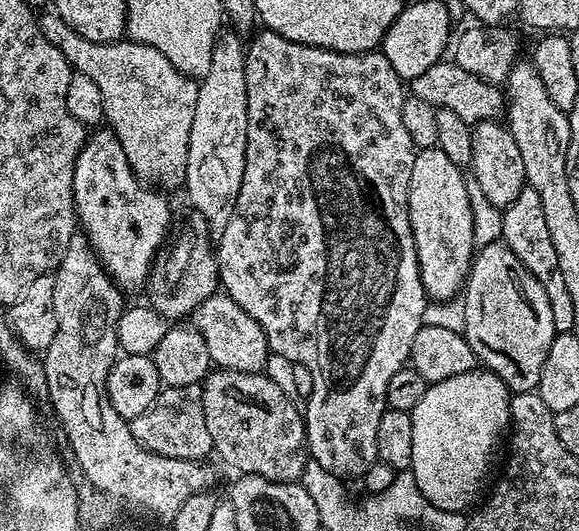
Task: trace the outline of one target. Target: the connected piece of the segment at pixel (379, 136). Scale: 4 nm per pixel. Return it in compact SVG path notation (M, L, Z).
M263 29L263 30L260 30L260 31L259 31L259 32L258 32L258 34L256 34L256 35L255 35L255 36L254 36L254 38L255 38L255 37L256 37L256 39L255 39L255 40L253 40L253 41L252 41L252 43L250 43L250 42L248 42L248 43L247 43L247 44L246 44L246 47L245 47L245 93L246 93L246 94L247 94L247 144L246 144L246 145L245 145L245 173L244 173L244 174L243 174L243 180L242 180L242 181L241 181L241 193L237 193L237 205L233 205L233 217L229 217L229 225L225 225L225 233L221 233L221 234L220 234L220 235L218 235L218 236L217 236L217 258L218 258L218 260L219 260L219 282L220 282L220 284L221 284L221 287L222 287L222 290L223 290L223 291L224 291L224 292L225 292L225 294L226 294L226 295L228 295L228 296L229 296L229 298L232 298L232 299L233 299L233 301L235 301L235 302L236 302L236 303L238 303L238 305L241 305L241 308L242 308L242 309L245 309L245 312L247 312L247 313L249 313L249 315L250 315L250 316L251 316L251 317L253 317L253 320L254 320L254 321L257 321L257 323L258 323L258 324L259 324L259 326L260 326L260 327L261 327L261 329L263 329L263 330L264 330L264 333L265 333L265 337L266 337L266 338L267 338L267 339L268 339L268 345L269 345L269 347L270 347L270 350L271 350L271 351L272 351L272 352L274 352L274 354L276 354L276 355L280 355L280 356L281 356L281 357L289 357L289 361L290 361L290 362L291 362L291 363L294 363L294 364L297 364L297 363L300 363L300 364L301 364L301 365L305 365L305 368L307 368L307 369L309 369L309 371L310 371L310 373L311 373L311 374L312 374L312 375L313 375L313 391L312 391L312 393L311 393L311 395L310 395L310 396L308 396L308 397L307 397L307 398L306 398L306 399L305 399L305 447L306 447L306 450L307 450L307 451L308 451L308 452L309 452L309 455L310 455L310 458L311 458L311 459L312 459L312 460L315 460L315 461L316 461L316 463L317 463L317 464L318 464L318 465L321 465L321 467L322 467L322 469L325 469L325 470L326 470L326 471L328 471L328 472L329 472L329 473L331 473L331 474L335 474L335 475L338 475L338 476L340 476L340 477L347 477L347 475L355 475L355 477L362 477L362 476L363 476L363 475L364 475L364 474L365 474L365 473L366 473L366 471L367 471L367 470L368 470L368 469L369 469L369 465L373 465L373 464L374 464L374 463L376 463L376 462L377 462L377 460L378 460L378 457L379 457L379 454L378 454L378 453L377 453L377 425L381 425L381 417L382 417L382 416L383 416L383 415L384 415L384 413L386 413L386 411L388 411L388 410L389 410L389 408L388 408L388 405L387 405L387 390L388 390L388 389L389 389L389 380L390 380L390 379L391 379L391 378L392 378L392 377L393 377L393 373L397 373L397 369L401 369L401 368L402 368L402 367L406 367L406 366L408 366L408 363L409 363L409 360L410 360L410 357L411 357L411 346L412 346L412 345L413 345L413 341L414 341L414 338L415 338L415 337L417 337L417 331L418 331L418 330L421 330L421 329L422 329L422 327L423 327L423 325L424 325L424 321L423 321L423 314L424 314L424 313L425 313L425 309L426 309L426 308L427 308L427 307L428 307L428 305L429 305L429 300L428 300L428 298L427 298L427 291L426 291L426 289L424 289L424 288L423 288L423 282L422 282L422 281L421 281L421 273L420 273L420 272L419 272L419 262L418 262L418 261L417 261L417 249L416 249L416 248L415 248L415 242L414 242L414 241L413 241L413 229L412 229L412 228L411 228L411 222L410 222L410 221L409 221L409 177L410 177L410 176L411 176L411 174L413 174L413 161L414 161L414 160L415 160L415 153L416 153L416 150L417 150L417 149L416 149L416 148L415 148L415 146L414 146L414 145L413 145L413 141L412 141L412 140L411 140L411 138L410 138L410 137L409 137L409 133L408 133L408 132L407 132L407 131L406 131L406 130L405 130L405 121L404 121L404 120L403 120L403 101L404 101L404 98L405 98L405 83L404 83L404 81L403 81L403 80L402 80L402 79L399 79L399 77L398 77L398 75L397 75L397 73L395 73L395 72L394 72L394 71L393 71L393 66L391 66L391 65L390 65L390 63L389 63L389 61L387 61L387 60L386 60L386 57L385 57L385 56L384 56L384 55L383 55L383 52L382 52L382 50L379 50L379 49L376 49L376 50L373 50L373 51L363 51L363 52L361 52L361 53L360 53L360 55L358 55L358 54L357 54L357 53L341 53L341 52L340 52L340 51L330 51L330 50L329 50L329 49L325 49L325 48L324 48L324 47L310 47L310 46L309 46L309 45L305 45L305 44L304 44L304 43L298 43L298 42L297 42L297 41L289 41L289 40L288 40L288 39L286 39L286 38L285 38L285 37L281 37L281 36L280 36L280 35L278 35L278 34L277 34L277 33L273 33L273 32L272 32L272 31L269 31L269 30L266 30L266 29Z

